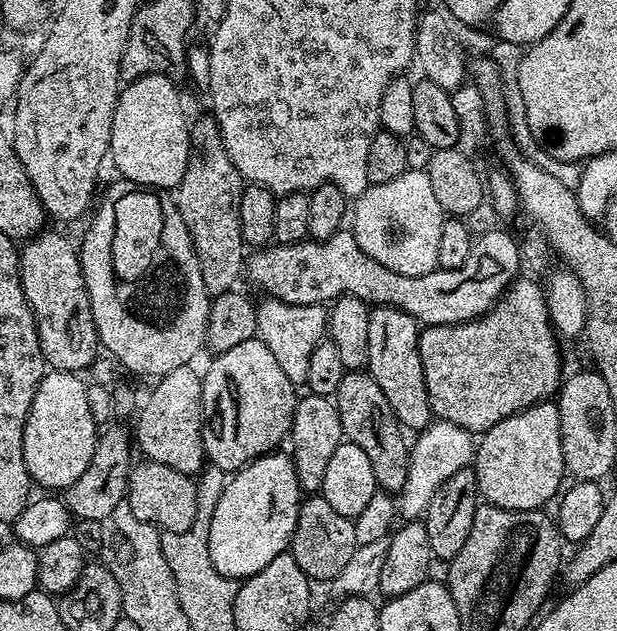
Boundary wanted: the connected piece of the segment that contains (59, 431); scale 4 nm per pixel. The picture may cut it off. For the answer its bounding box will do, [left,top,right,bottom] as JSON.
[23,370,97,489]

